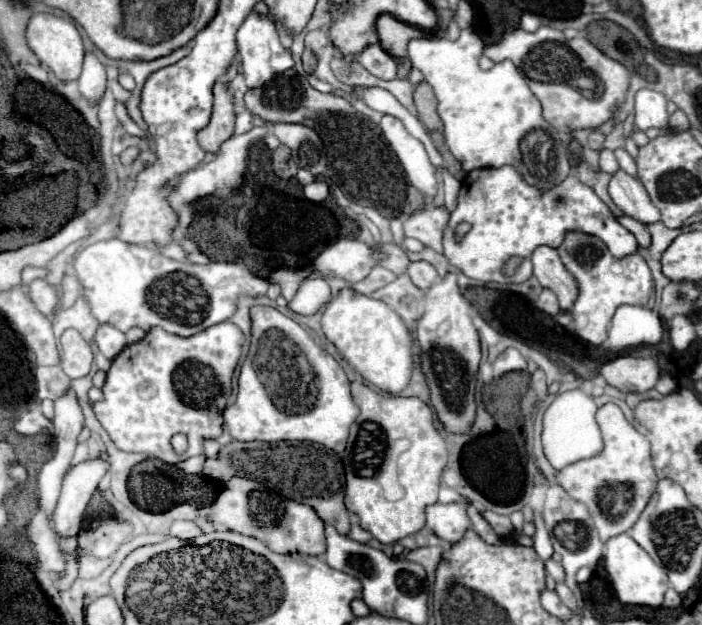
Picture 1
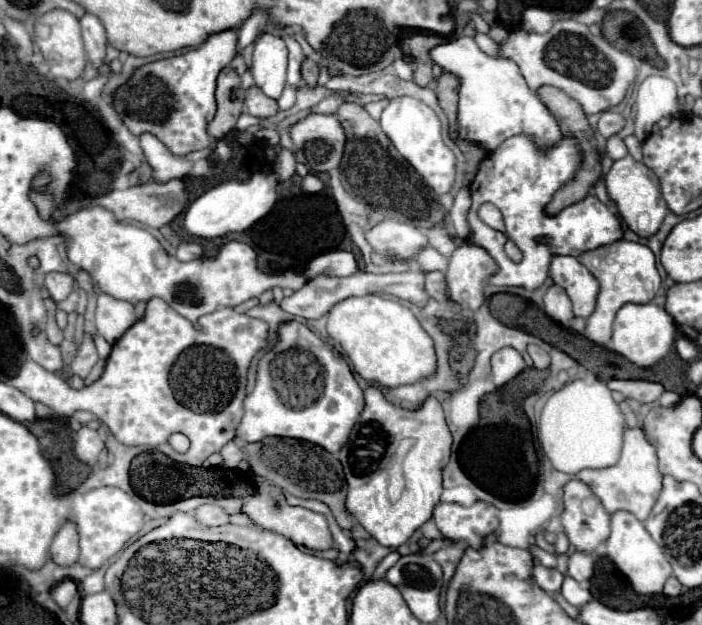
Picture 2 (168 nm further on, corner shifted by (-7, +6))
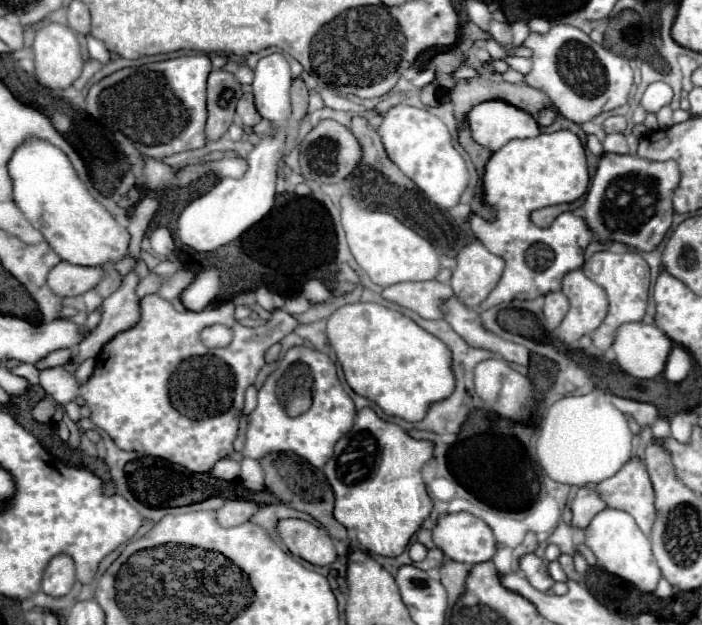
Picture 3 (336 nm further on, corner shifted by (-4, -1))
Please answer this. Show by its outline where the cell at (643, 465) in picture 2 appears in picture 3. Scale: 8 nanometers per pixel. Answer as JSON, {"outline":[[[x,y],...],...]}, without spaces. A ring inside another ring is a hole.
{"outline":[[[631,458],[615,476],[597,484],[597,494],[609,508],[629,512],[651,540],[651,526],[655,522],[653,486],[639,458]]]}

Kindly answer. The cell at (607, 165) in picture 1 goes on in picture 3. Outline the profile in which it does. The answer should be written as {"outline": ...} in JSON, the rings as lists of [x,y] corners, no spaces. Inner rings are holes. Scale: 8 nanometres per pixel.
{"outline":[[[607,134],[607,138],[603,140],[603,148],[605,152],[613,154],[629,154],[629,146],[623,134]]]}

